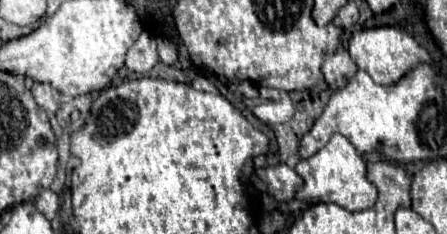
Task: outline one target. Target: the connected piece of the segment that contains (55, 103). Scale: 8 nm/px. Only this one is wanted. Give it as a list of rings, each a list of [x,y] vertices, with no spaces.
[[[36,82],[36,84],[34,84],[32,94],[34,94],[36,104],[38,104],[40,108],[44,108],[46,112],[52,112],[52,114],[56,114],[56,112],[58,112],[60,102],[62,102],[62,94],[60,94],[56,88],[52,88],[50,84]]]

